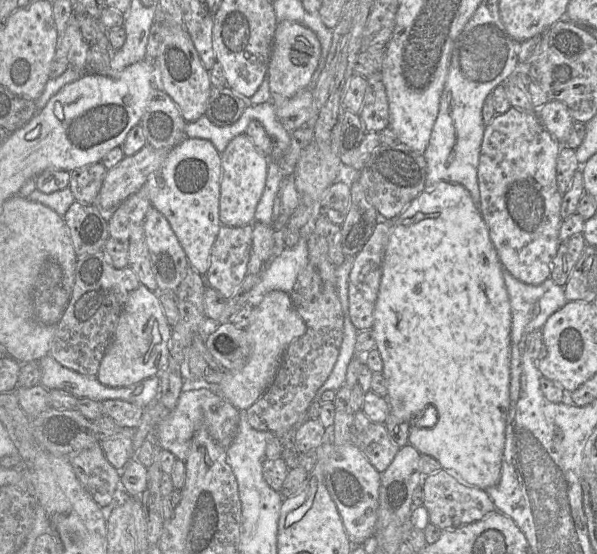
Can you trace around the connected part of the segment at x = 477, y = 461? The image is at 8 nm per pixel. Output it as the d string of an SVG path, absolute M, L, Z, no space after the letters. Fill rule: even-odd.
M439 182L433 187L424 189L400 214L391 222L391 233L387 244L383 272L374 311L372 327L376 348L383 361L383 375L387 382L387 400L390 413L411 424L408 443L420 454L426 454L439 461L442 468L464 483L481 489L496 485L501 476L502 457L505 445L505 427L510 405L510 334L511 307L507 288L503 278L503 266L494 248L487 225L478 205L472 200L470 192L461 184ZM421 212L430 218L412 223L412 217ZM429 407L437 410L437 421L433 427L419 427L415 421L424 415Z

